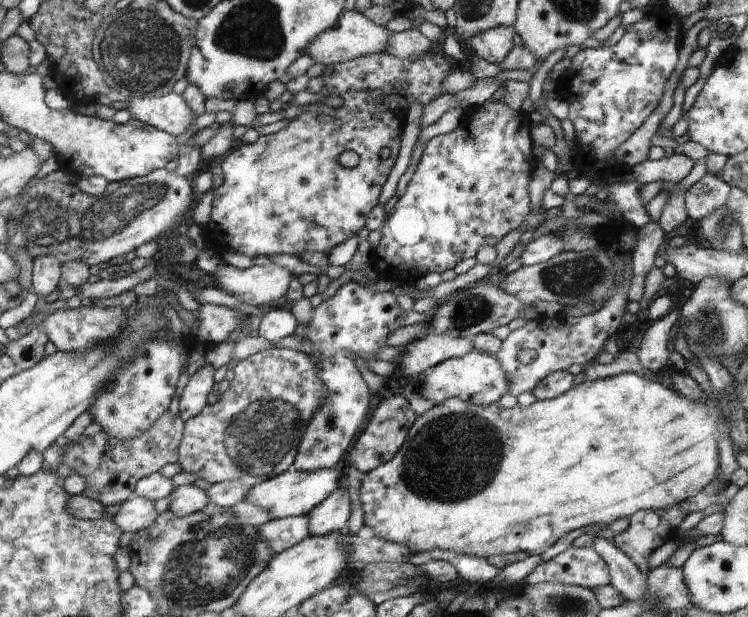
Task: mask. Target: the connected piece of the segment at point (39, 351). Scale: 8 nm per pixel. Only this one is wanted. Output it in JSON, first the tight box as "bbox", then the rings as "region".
{"bbox":[6,326,49,370],"region":[[[39,326],[17,341],[9,342],[6,354],[10,356],[22,370],[32,369],[40,360],[45,358],[45,346],[49,339]]]}

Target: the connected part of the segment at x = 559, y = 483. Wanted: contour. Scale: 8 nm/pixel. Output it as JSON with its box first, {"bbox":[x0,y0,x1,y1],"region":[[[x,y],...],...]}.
{"bbox":[360,373,732,558],"region":[[[626,373],[596,382],[578,379],[575,386],[566,394],[550,400],[538,400],[528,407],[519,404],[514,408],[504,409],[498,405],[477,405],[464,402],[460,398],[450,398],[438,406],[430,408],[415,420],[414,426],[403,444],[402,450],[388,463],[380,465],[368,472],[361,480],[360,501],[364,512],[364,524],[372,528],[374,536],[408,546],[412,552],[428,552],[432,549],[451,550],[456,554],[470,555],[480,558],[501,554],[514,554],[520,551],[542,554],[562,536],[573,530],[585,528],[591,524],[612,524],[620,518],[630,518],[638,510],[666,510],[684,502],[686,498],[698,494],[708,484],[720,476],[720,458],[718,442],[724,434],[730,434],[732,410],[725,418],[714,400],[707,395],[706,402],[692,402],[677,389],[668,388],[660,380],[648,380],[639,373]]]}

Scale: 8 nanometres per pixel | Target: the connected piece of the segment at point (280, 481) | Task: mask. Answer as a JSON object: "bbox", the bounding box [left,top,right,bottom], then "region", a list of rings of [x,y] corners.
{"bbox":[244,468,346,520],"region":[[[342,468],[319,470],[318,472],[286,471],[272,479],[254,485],[248,490],[248,496],[244,502],[256,504],[256,506],[262,506],[264,510],[268,510],[272,516],[270,520],[304,516],[318,507],[327,496],[330,496],[340,486],[344,486],[345,483],[346,479]]]}

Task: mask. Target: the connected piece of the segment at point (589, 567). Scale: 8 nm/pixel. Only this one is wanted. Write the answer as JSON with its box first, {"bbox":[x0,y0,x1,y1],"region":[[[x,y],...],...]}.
{"bbox":[524,546,611,590],"region":[[[570,546],[551,560],[538,564],[524,581],[528,585],[560,582],[594,590],[611,584],[611,572],[592,547]]]}

